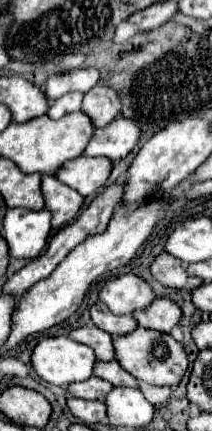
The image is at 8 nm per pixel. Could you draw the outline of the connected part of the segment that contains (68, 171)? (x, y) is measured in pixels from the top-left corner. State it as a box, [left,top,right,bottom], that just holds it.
[55,157,111,197]

